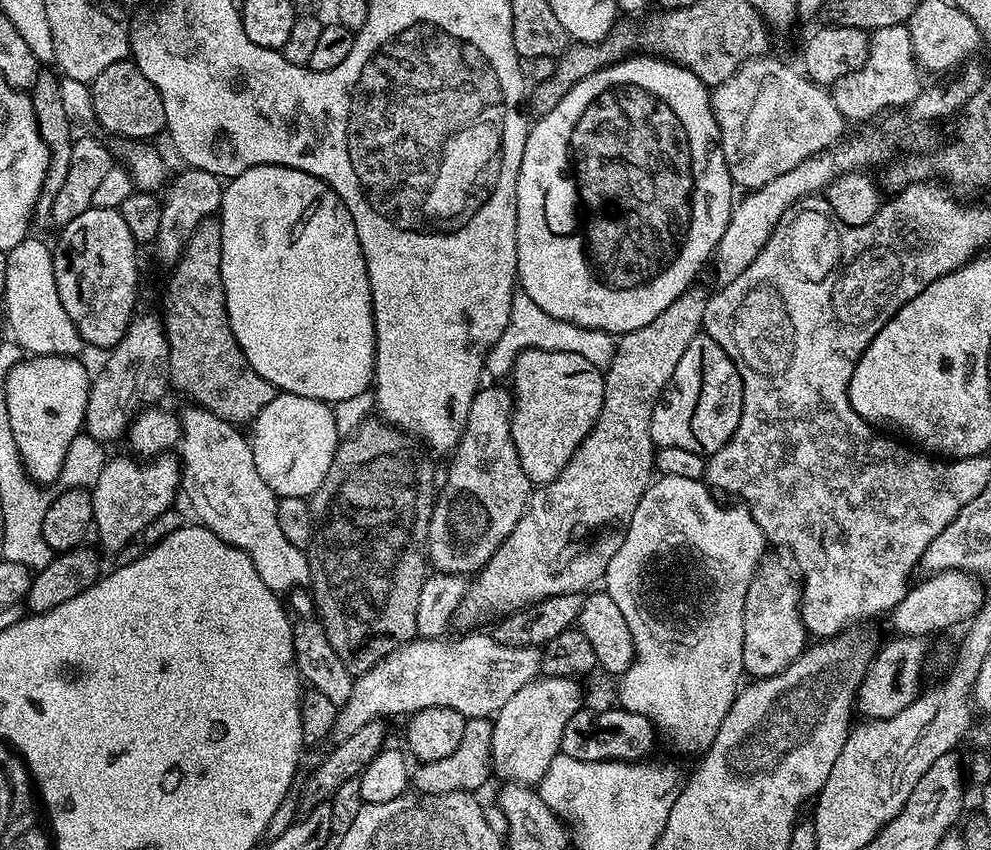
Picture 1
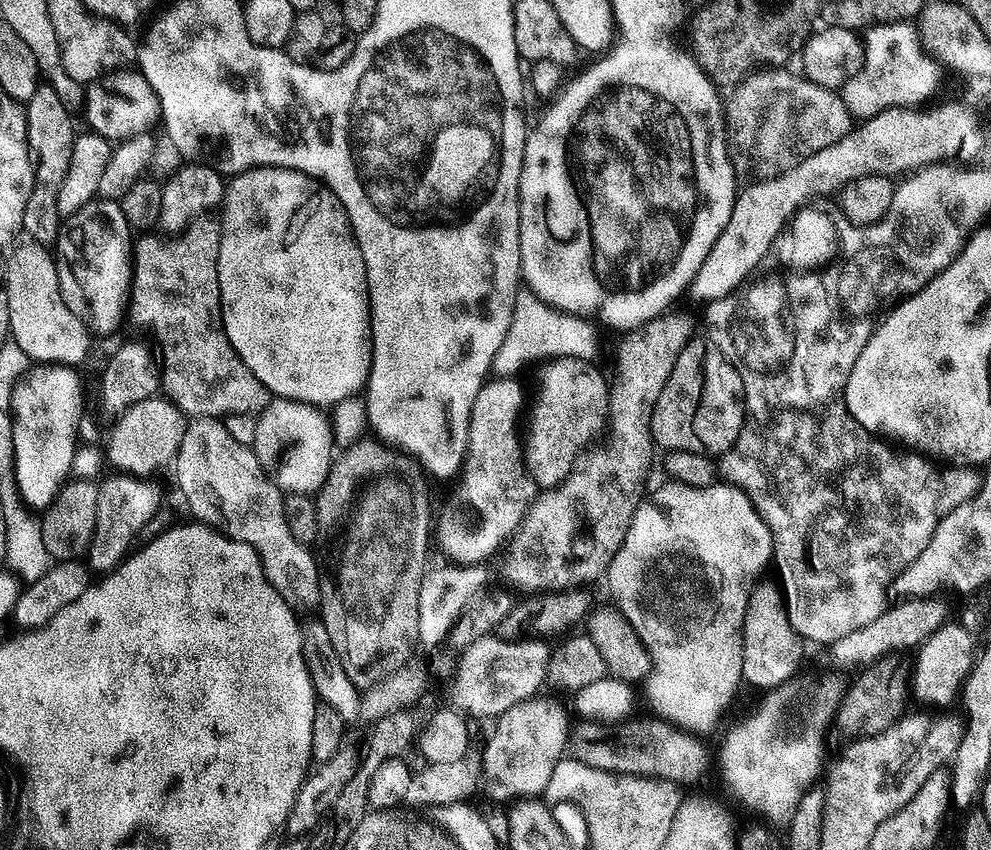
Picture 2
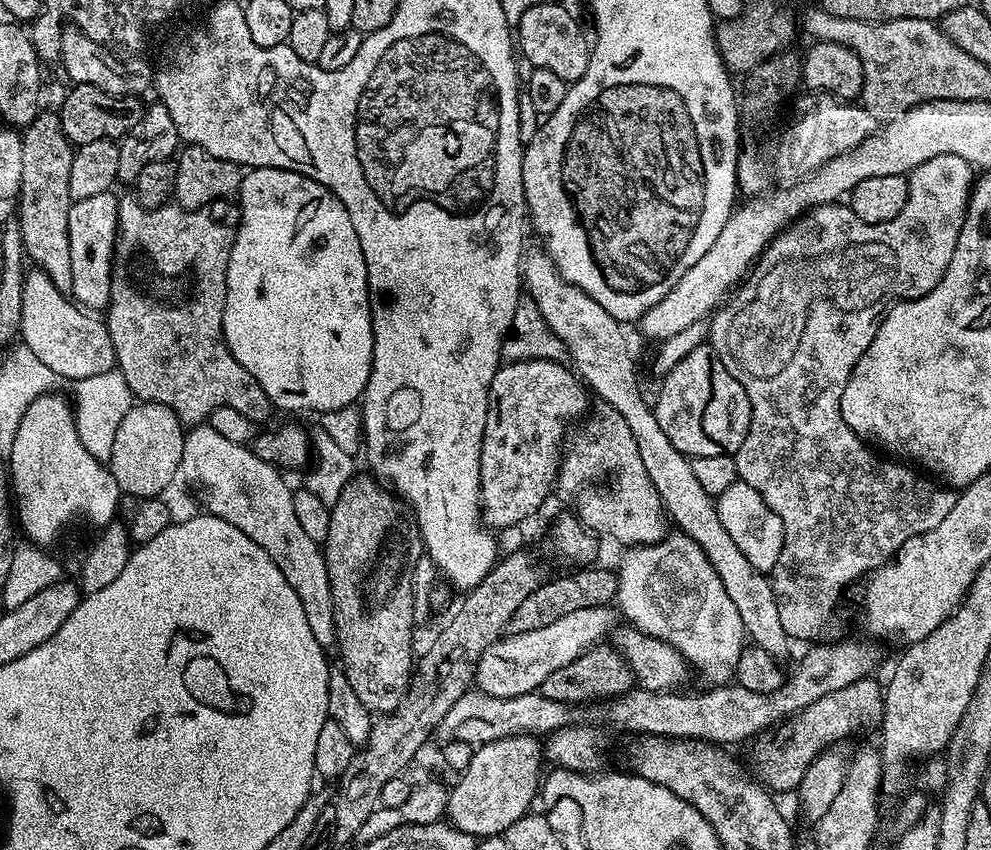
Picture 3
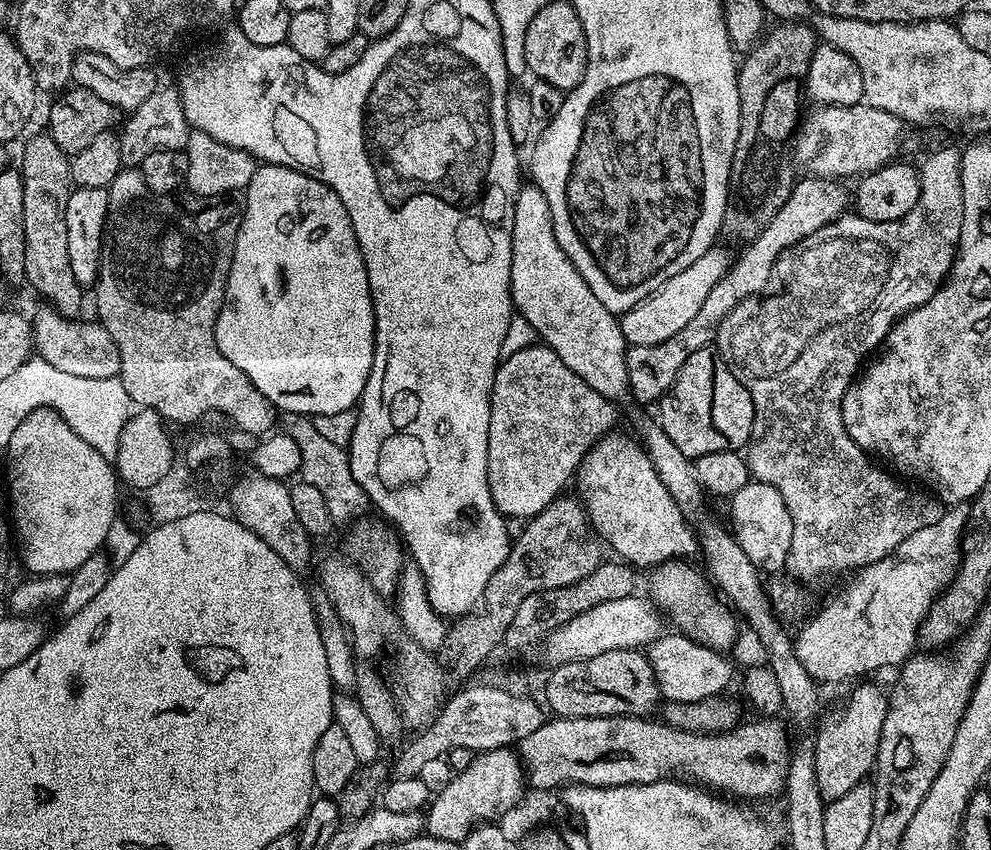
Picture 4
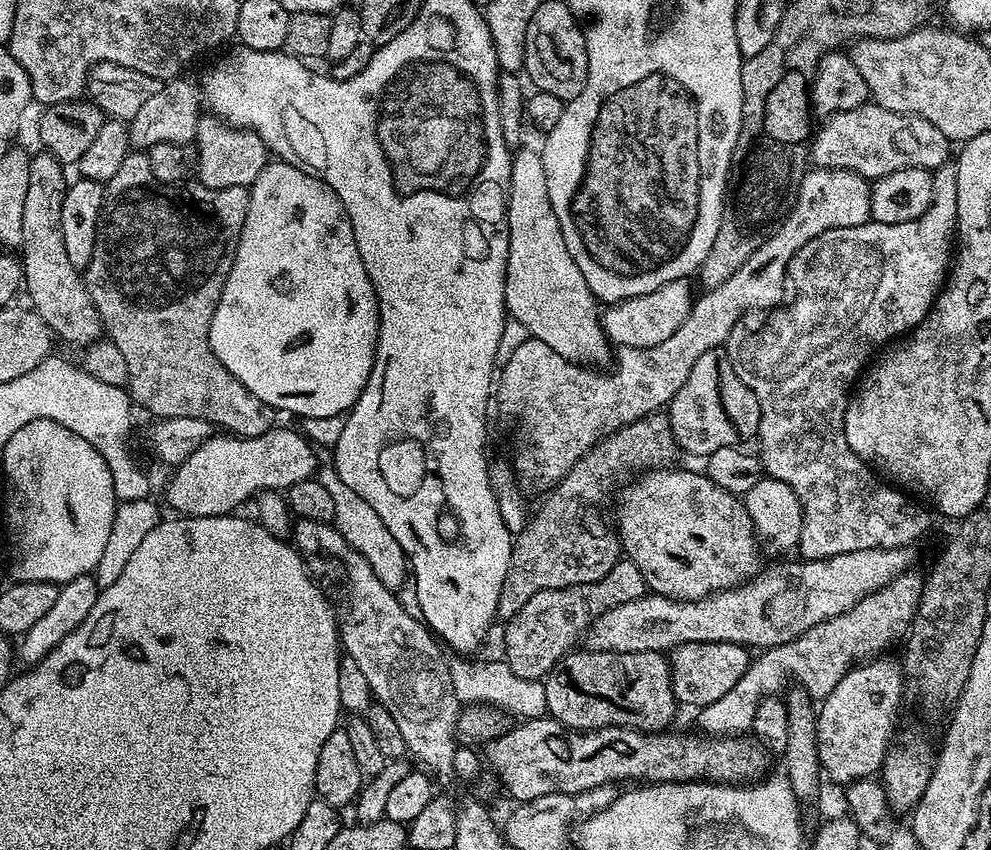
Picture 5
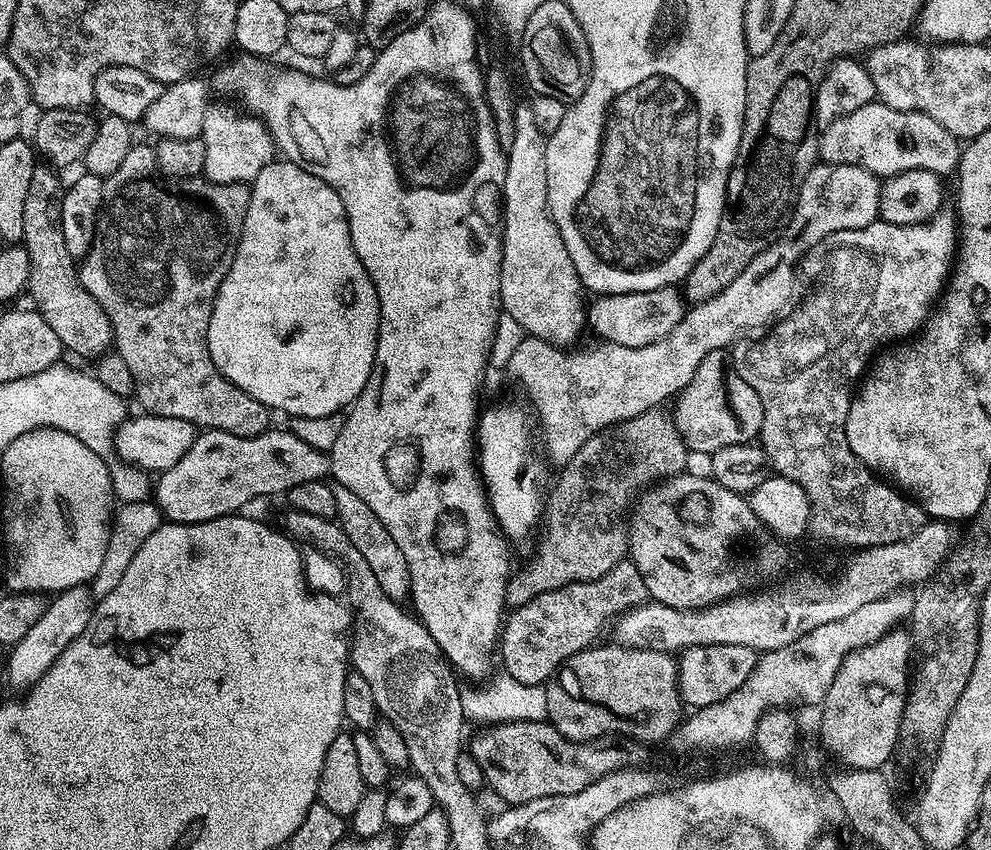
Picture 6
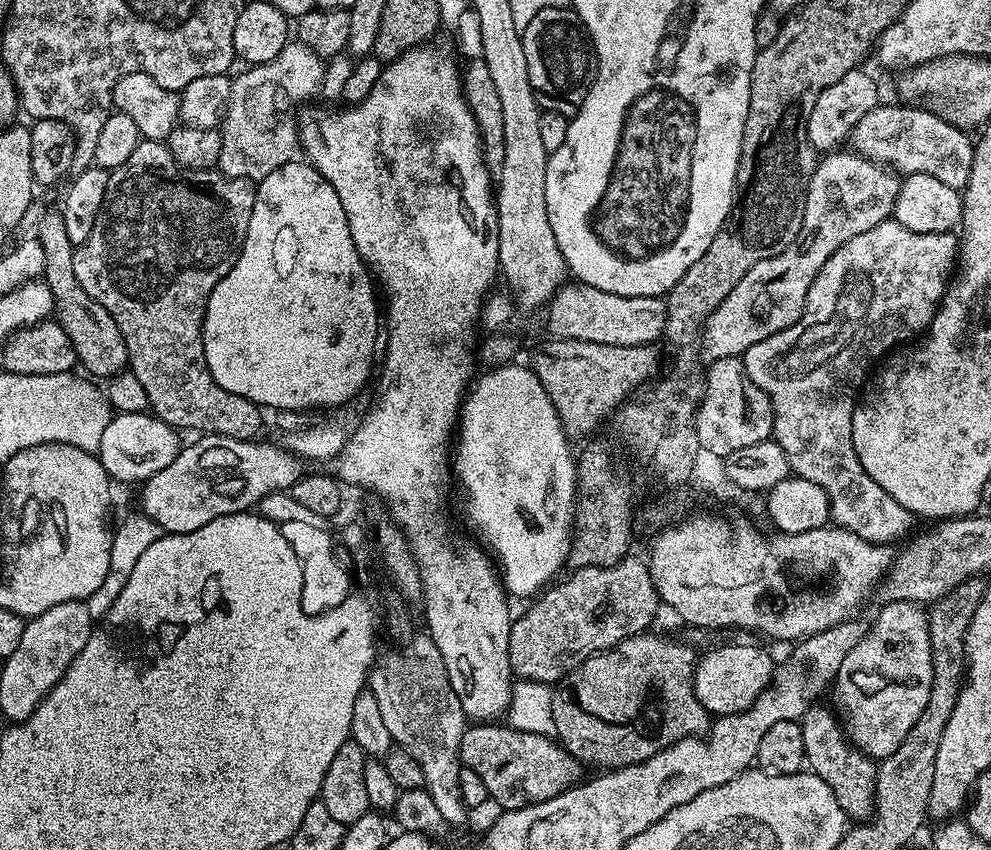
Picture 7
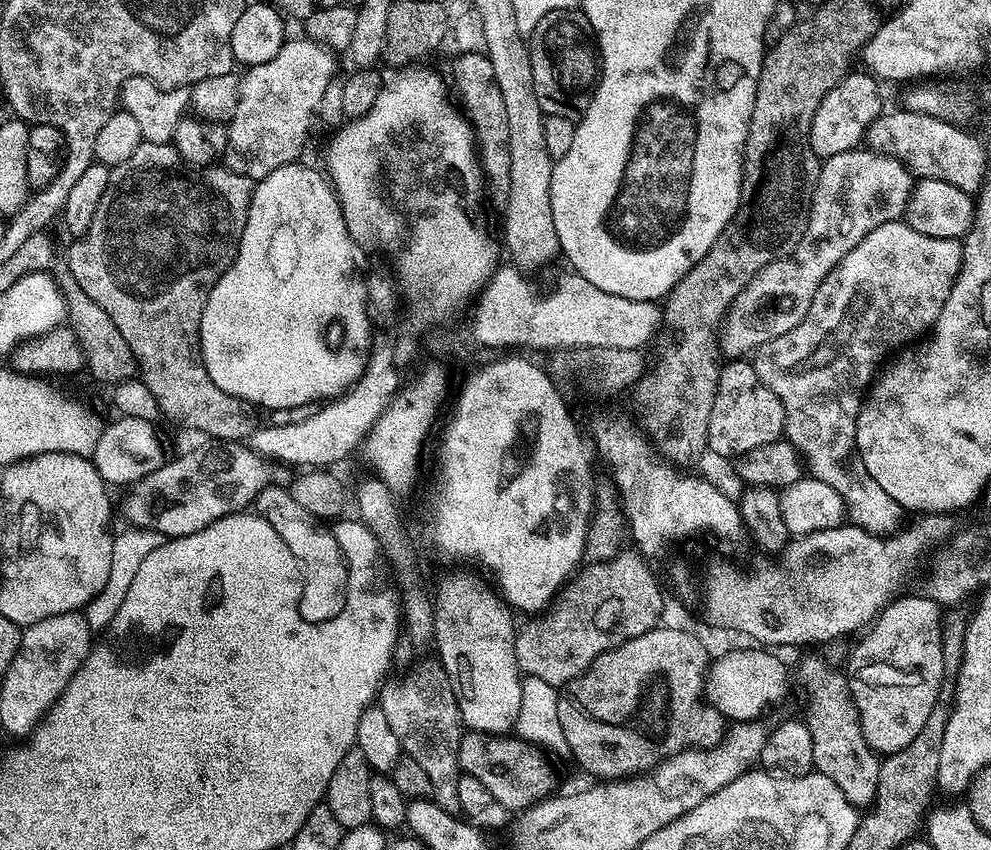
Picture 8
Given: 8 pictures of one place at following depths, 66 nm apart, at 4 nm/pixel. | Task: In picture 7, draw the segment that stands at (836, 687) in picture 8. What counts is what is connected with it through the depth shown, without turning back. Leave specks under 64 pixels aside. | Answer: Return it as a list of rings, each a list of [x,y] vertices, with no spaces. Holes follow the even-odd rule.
[[[813,703],[799,721],[804,735],[804,759],[813,774],[822,778],[830,790],[834,790],[834,796],[838,798],[845,817],[852,819],[853,816],[853,821],[863,822],[874,812],[877,761],[852,743],[841,717],[820,703]]]

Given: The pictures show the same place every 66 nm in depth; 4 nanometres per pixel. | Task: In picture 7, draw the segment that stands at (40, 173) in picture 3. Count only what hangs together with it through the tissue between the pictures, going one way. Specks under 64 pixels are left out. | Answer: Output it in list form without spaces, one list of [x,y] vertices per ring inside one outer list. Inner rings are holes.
[[[45,211],[36,223],[34,236],[40,240],[45,255],[42,281],[53,296],[55,319],[69,336],[79,367],[84,367],[83,371],[92,378],[111,378],[125,371],[128,368],[128,351],[122,330],[118,330],[118,322],[114,322],[114,318],[106,314],[106,306],[94,302],[94,298],[82,290],[78,278],[74,278],[74,246],[66,234],[63,211]]]

